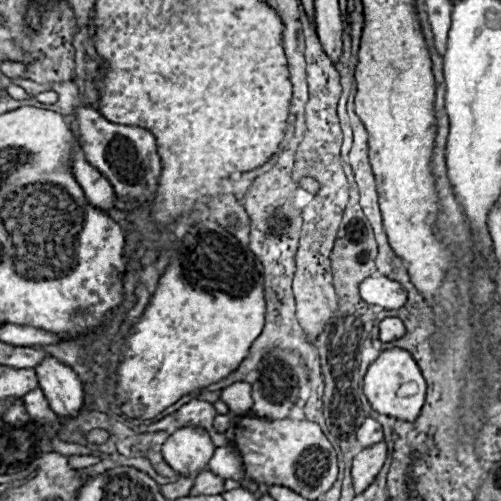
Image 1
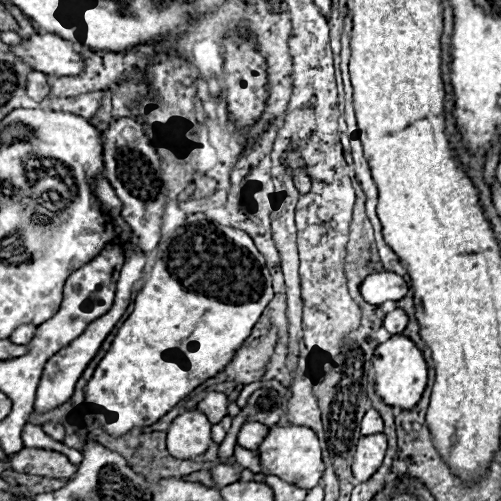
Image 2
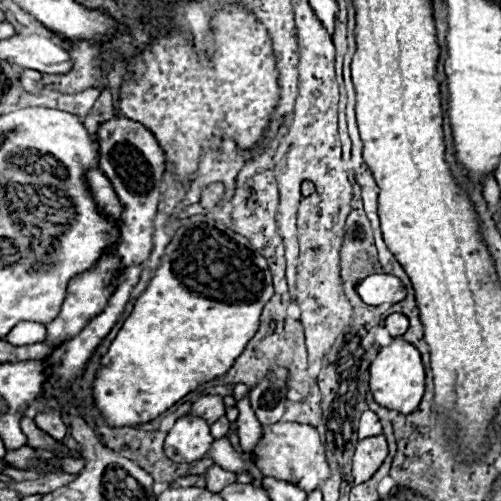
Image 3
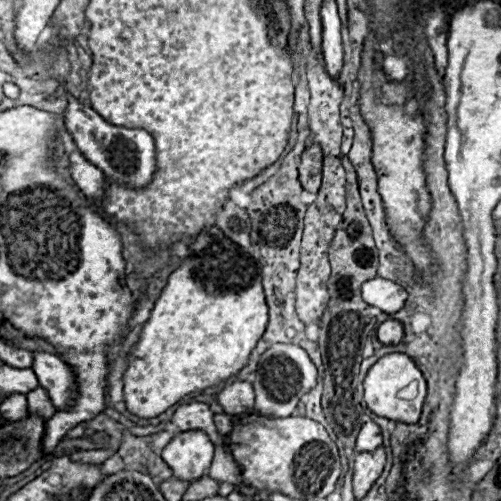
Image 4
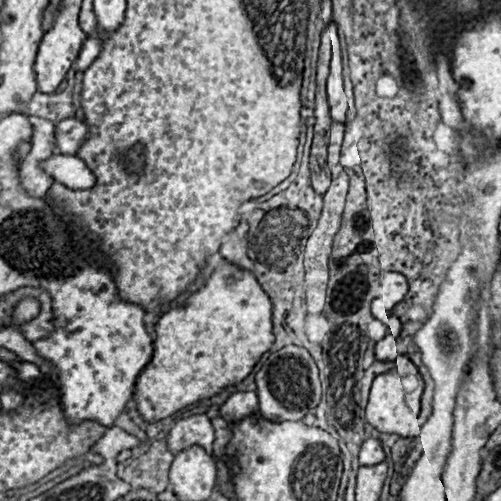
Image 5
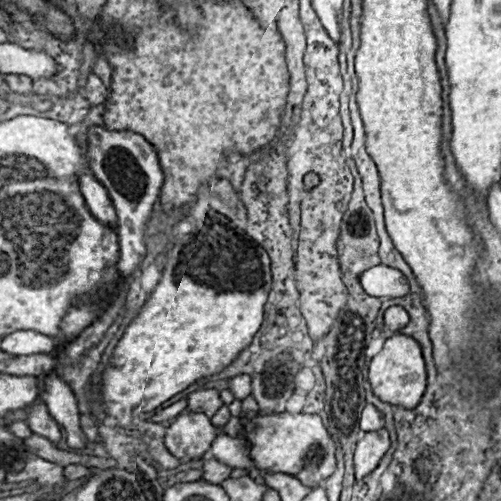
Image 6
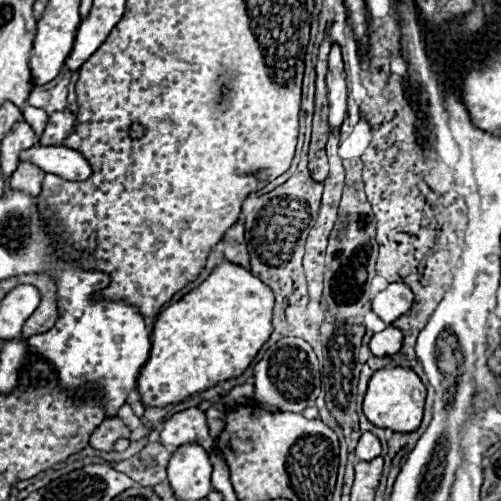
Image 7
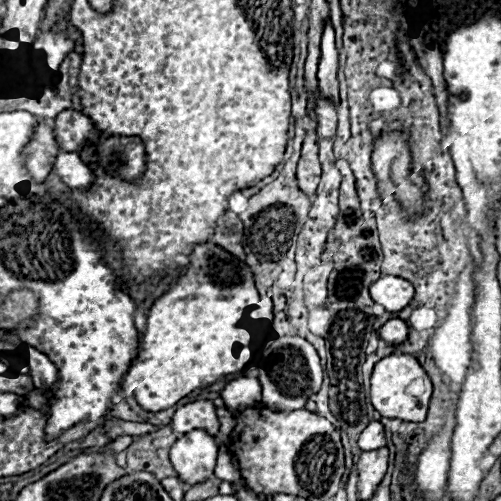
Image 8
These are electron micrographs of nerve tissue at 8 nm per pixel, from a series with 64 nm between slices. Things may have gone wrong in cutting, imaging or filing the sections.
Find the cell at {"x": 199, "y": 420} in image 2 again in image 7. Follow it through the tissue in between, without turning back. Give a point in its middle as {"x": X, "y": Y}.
{"x": 190, "y": 471}

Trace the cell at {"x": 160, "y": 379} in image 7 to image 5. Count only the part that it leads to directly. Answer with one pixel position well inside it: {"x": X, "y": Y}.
{"x": 211, "y": 343}

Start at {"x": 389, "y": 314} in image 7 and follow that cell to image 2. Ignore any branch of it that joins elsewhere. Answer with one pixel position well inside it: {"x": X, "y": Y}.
{"x": 384, "y": 287}

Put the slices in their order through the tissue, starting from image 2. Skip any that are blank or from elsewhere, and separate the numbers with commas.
2, 3, 6, 1, 4, 8, 5, 7

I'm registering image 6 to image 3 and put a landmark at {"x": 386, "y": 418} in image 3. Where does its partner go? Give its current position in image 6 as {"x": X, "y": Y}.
{"x": 389, "y": 409}

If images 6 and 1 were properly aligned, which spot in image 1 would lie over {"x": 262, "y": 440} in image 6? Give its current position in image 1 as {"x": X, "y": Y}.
{"x": 259, "y": 449}

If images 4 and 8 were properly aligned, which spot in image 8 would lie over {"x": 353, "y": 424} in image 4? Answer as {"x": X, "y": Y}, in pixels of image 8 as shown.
{"x": 358, "y": 420}

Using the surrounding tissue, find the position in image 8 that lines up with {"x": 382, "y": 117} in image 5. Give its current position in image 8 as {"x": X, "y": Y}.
{"x": 380, "y": 130}

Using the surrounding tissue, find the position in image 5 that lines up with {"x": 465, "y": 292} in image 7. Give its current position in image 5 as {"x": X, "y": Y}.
{"x": 462, "y": 283}

